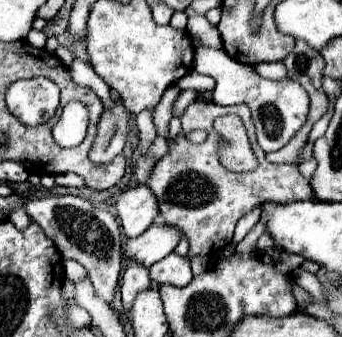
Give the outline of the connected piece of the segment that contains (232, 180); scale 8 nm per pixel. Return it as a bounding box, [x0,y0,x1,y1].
[145,99,313,259]

